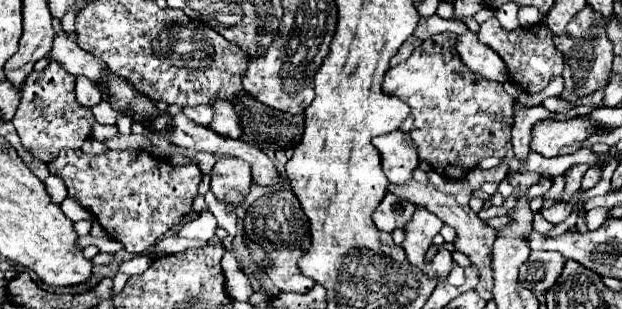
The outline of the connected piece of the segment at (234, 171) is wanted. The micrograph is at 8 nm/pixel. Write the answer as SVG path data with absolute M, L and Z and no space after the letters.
M219 157L217 165L211 171L211 193L217 197L219 203L233 205L227 201L229 191L239 191L243 197L249 195L251 187L251 173L249 163L235 159L235 157Z

